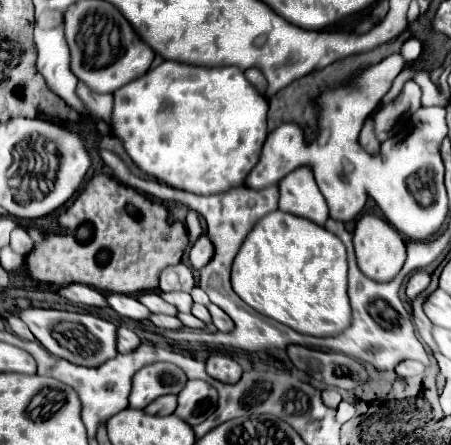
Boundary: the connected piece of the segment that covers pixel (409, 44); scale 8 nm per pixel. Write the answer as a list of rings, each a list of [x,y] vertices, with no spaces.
[[[408,38],[408,40],[402,44],[400,54],[404,56],[406,62],[414,62],[414,60],[418,60],[420,54],[422,54],[422,42],[420,42],[418,38]]]

